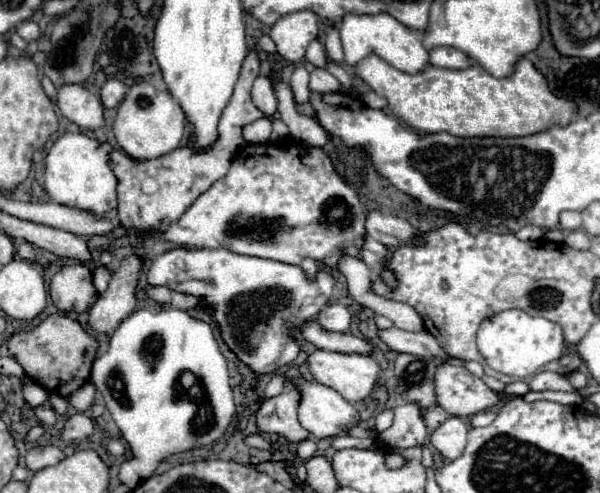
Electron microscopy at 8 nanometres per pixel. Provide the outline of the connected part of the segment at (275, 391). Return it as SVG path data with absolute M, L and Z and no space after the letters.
M275 375L275 377L271 377L271 381L269 381L267 389L265 389L265 397L275 397L275 395L279 395L279 393L285 389L287 381L289 381L289 379L287 379L285 375Z

